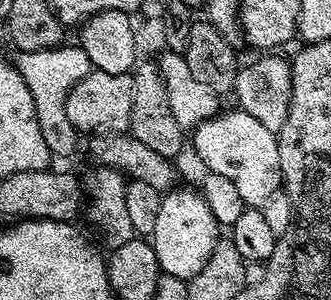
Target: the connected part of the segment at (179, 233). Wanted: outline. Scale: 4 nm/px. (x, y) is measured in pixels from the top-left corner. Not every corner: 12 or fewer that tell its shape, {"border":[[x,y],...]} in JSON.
{"border":[[199,191],[161,199],[150,242],[189,281],[221,236]]}

